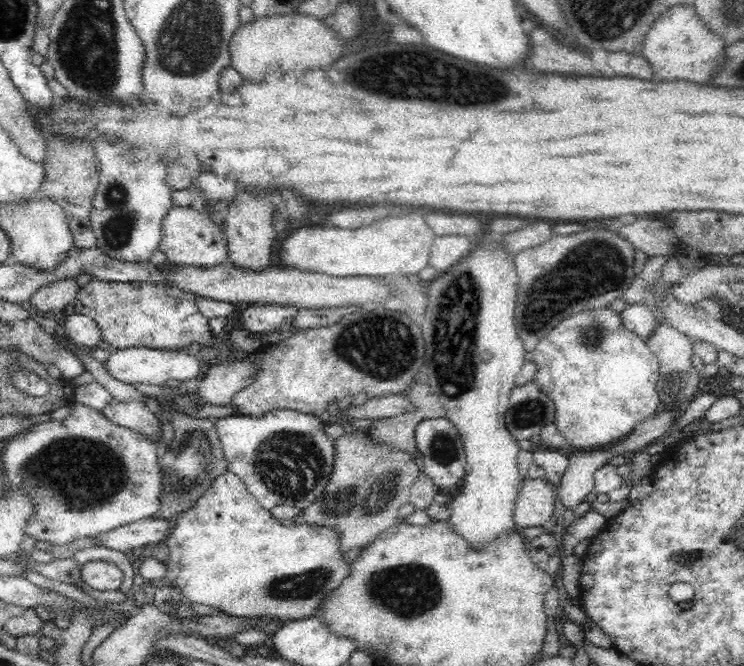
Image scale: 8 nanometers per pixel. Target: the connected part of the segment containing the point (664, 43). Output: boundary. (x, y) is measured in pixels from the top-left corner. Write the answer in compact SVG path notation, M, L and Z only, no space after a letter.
M678 4L653 21L643 40L642 54L656 74L656 80L696 80L696 84L702 84L723 64L723 42L723 38L698 17L694 5Z

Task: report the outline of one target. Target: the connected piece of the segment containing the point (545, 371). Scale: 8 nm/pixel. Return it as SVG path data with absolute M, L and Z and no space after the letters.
M608 308L594 309L566 317L548 333L541 337L531 352L532 362L536 365L533 381L540 392L552 400L554 405L553 423L564 437L560 452L569 455L572 452L602 450L618 440L624 440L628 434L650 416L661 410L657 383L661 364L659 359L647 347L645 339L623 327L623 318Z

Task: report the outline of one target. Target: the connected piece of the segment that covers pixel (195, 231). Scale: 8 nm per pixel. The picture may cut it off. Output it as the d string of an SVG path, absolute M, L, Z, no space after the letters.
M191 206L170 208L161 221L161 252L168 256L169 263L197 266L200 269L224 265L228 259L227 238L208 215L193 211Z

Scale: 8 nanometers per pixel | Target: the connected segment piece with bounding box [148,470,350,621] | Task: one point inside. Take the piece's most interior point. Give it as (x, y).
(226, 552)

